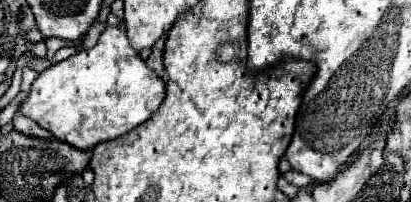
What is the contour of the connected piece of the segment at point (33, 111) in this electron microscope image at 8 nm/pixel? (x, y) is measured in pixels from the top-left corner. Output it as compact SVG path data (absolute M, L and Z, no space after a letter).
M108 27L92 49L84 49L42 71L18 111L48 129L56 139L86 151L150 119L162 99L164 81L132 49L124 29Z

